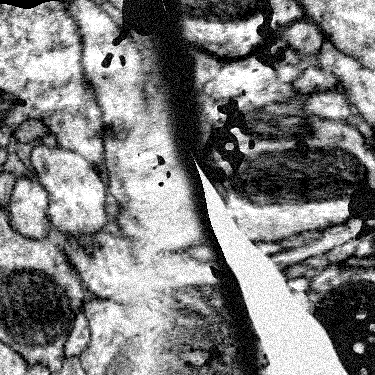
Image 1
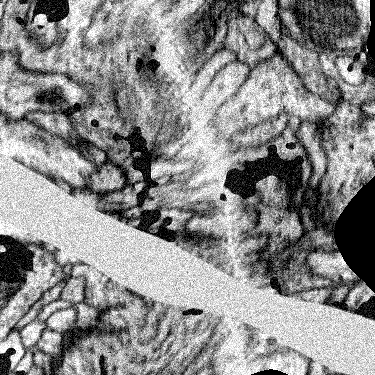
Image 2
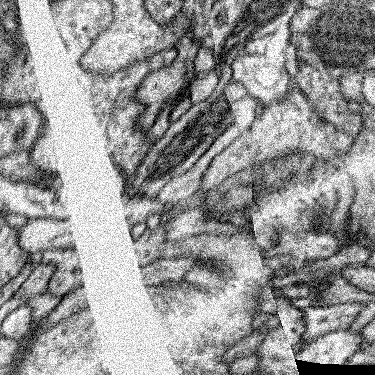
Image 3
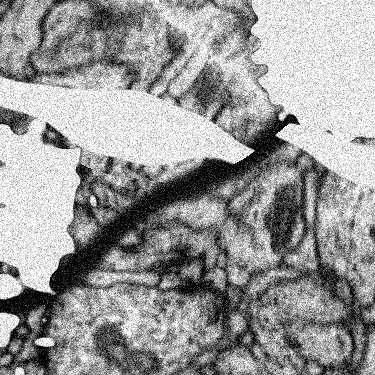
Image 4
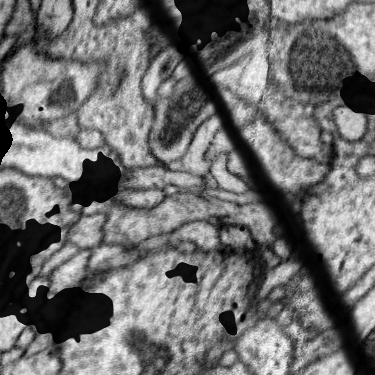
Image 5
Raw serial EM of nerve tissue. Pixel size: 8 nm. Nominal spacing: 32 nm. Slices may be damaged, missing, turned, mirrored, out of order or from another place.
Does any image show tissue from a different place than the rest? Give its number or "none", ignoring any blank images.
1

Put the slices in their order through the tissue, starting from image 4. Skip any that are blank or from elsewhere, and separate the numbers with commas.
4, 5, 2, 3

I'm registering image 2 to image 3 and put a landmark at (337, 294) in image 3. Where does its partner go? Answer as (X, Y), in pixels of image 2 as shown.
(304, 280)

